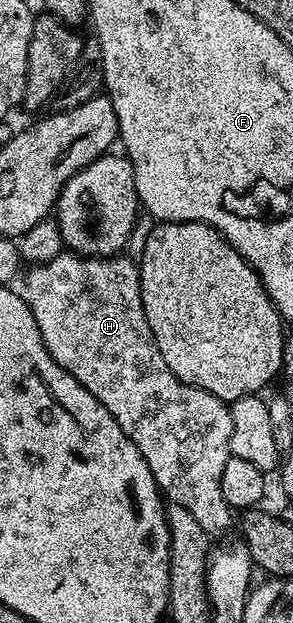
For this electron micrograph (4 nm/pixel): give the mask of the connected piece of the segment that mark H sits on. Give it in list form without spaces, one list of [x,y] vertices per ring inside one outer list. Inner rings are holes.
[[[65,250],[60,253],[58,258],[50,258],[50,262],[29,267],[27,271],[28,277],[24,280],[22,295],[34,314],[34,322],[38,322],[38,330],[42,334],[42,342],[46,346],[50,358],[54,358],[54,362],[58,366],[62,366],[62,370],[69,372],[75,380],[82,382],[82,386],[86,386],[86,390],[90,390],[90,394],[94,394],[94,398],[98,398],[98,402],[102,402],[102,406],[106,406],[106,410],[110,410],[114,422],[118,422],[118,426],[122,426],[126,438],[130,438],[130,442],[134,442],[134,446],[138,446],[142,458],[146,458],[146,466],[150,466],[150,474],[154,474],[156,485],[171,503],[182,506],[188,513],[194,514],[194,518],[198,518],[198,526],[202,526],[202,530],[206,530],[210,534],[226,531],[231,526],[232,516],[234,516],[233,509],[228,507],[226,498],[222,498],[222,470],[226,466],[229,456],[232,455],[230,450],[232,409],[214,394],[182,382],[170,370],[170,366],[166,366],[166,358],[162,358],[162,350],[158,350],[158,342],[154,342],[150,322],[146,322],[138,264],[129,260],[124,254],[78,256],[75,252]]]

